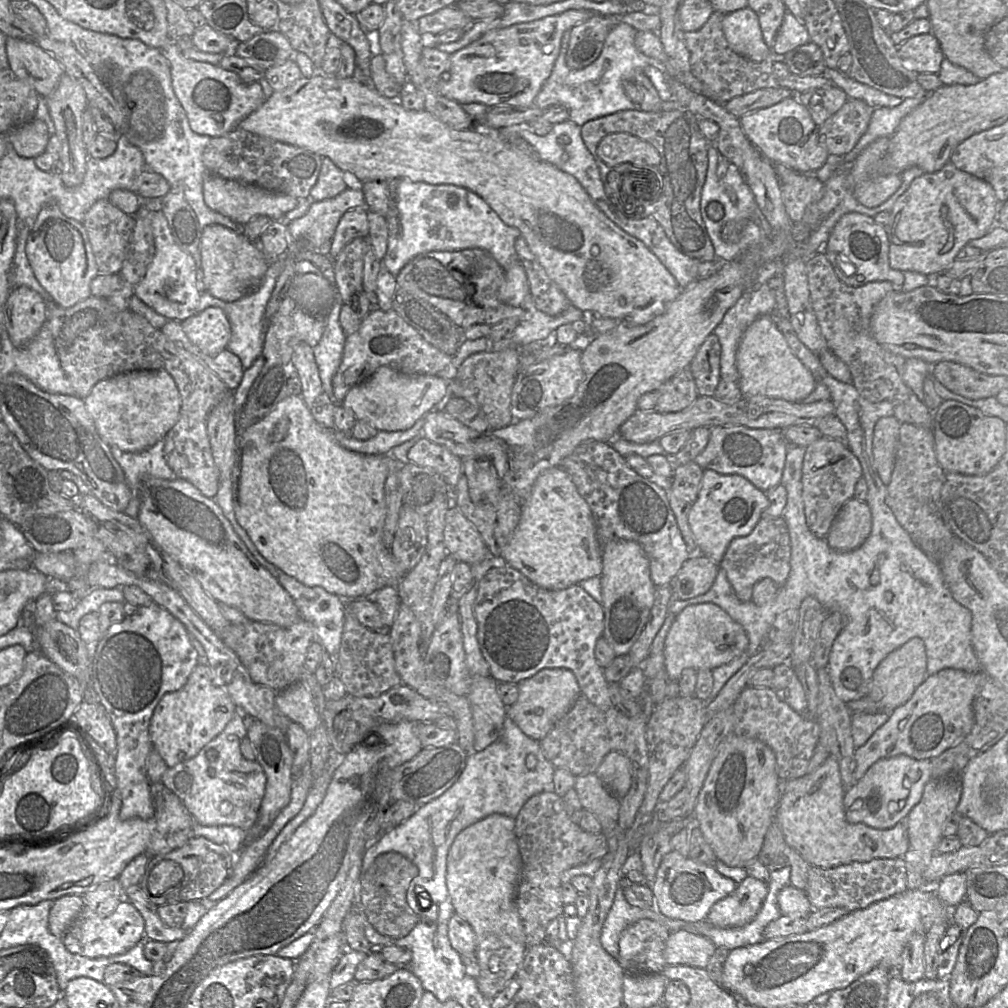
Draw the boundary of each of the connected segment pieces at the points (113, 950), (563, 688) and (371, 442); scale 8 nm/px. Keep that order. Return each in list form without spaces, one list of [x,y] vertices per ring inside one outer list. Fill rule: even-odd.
[[[124,898],[114,913],[105,918],[84,905],[62,941],[72,954],[94,959],[124,954],[144,939],[146,939],[144,919],[135,906]]]
[[[543,669],[534,676],[517,684],[518,698],[507,709],[507,717],[514,722],[528,738],[540,742],[563,717],[580,696],[574,674],[567,669]]]
[[[421,417],[414,425],[405,431],[378,431],[377,434],[368,440],[358,440],[352,434],[345,434],[335,430],[336,438],[340,445],[354,452],[365,455],[385,455],[391,450],[408,440],[422,436],[424,417]]]

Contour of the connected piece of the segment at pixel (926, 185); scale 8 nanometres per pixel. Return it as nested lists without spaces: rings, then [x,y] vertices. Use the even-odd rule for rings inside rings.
[[[946,163],[939,171],[924,173],[915,178],[908,189],[896,200],[884,226],[889,239],[889,264],[892,269],[937,275],[955,260],[958,252],[973,239],[986,235],[997,224],[1000,202],[992,186],[967,172]]]

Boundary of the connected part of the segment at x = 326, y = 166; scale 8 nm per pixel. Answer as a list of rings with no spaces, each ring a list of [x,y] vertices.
[[[323,157],[318,179],[311,188],[308,198],[312,202],[320,202],[337,196],[345,189],[344,172],[329,158]]]

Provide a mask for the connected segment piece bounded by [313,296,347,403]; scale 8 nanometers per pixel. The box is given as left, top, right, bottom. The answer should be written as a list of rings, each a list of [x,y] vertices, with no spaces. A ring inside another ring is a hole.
[[[337,296],[325,316],[323,335],[318,344],[313,347],[313,354],[323,389],[335,403],[332,379],[340,366],[347,337],[339,322],[341,307],[342,302]]]

